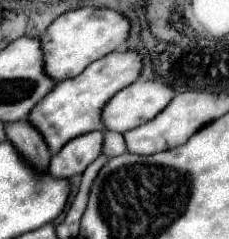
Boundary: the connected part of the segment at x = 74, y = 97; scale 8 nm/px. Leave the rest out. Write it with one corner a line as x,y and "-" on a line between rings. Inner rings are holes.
135,51
109,53
107,57
93,61
81,75
57,83
55,89
51,89
47,93
47,97
43,97
39,101
39,105
29,113
27,121
45,137
49,151
57,153
73,137
85,135
95,129
103,131
99,113
101,113
105,101
109,101
123,87
137,81
139,71
141,71
139,53
135,53

